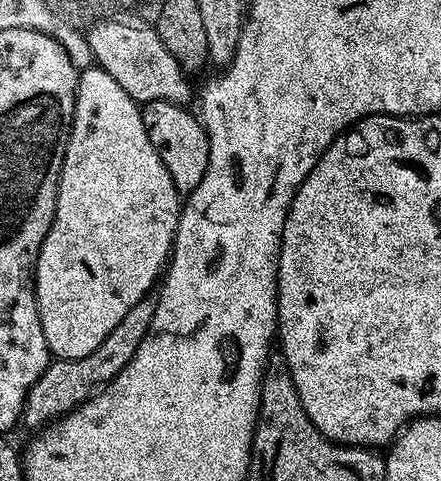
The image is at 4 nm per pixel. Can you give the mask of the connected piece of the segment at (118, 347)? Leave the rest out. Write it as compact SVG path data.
M156 296L144 297L139 304L131 307L131 311L127 311L119 327L115 327L115 331L111 331L111 335L107 335L107 339L103 339L103 343L99 343L99 347L95 347L91 355L83 355L83 359L70 361L50 360L49 366L45 368L43 375L39 375L39 379L33 384L25 400L24 428L37 431L56 422L113 381L115 375L119 375L119 371L123 371L123 367L131 363L135 351L139 351L139 343L143 343L151 327L151 319L155 315L156 306Z

